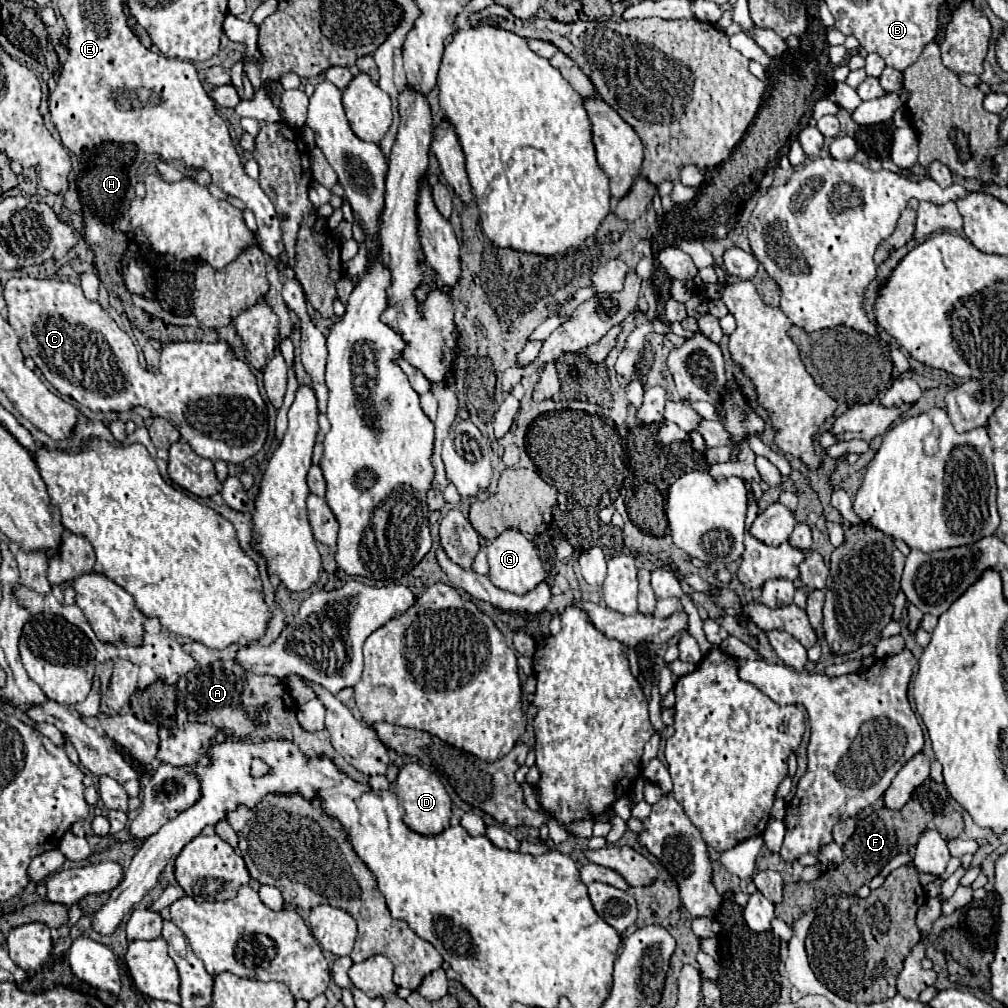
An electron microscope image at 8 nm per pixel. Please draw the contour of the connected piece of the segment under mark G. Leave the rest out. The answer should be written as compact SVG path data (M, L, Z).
M507 529L503 531L495 541L487 545L487 563L489 563L489 579L495 587L511 591L515 595L525 595L531 589L535 589L541 581L545 581L547 573L543 569L543 563L537 555L537 549L533 543L519 531Z

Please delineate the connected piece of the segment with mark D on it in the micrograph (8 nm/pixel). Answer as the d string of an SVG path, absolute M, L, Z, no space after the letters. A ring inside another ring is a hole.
M409 763L399 771L397 777L397 799L399 805L405 809L405 825L419 833L419 835L437 835L441 831L445 831L449 827L449 819L451 819L451 799L443 787L443 783L439 781L439 777L427 769L423 769L417 763Z

